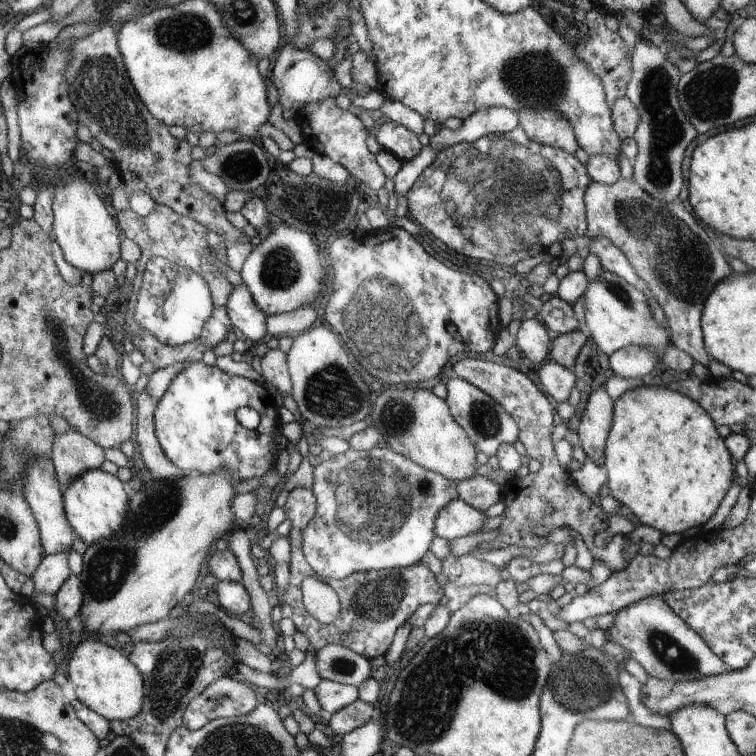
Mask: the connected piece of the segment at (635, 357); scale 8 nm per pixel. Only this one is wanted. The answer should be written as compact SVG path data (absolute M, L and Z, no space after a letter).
M627 346L616 350L608 358L608 366L613 374L622 378L636 378L649 374L658 364L659 358L651 350L640 346Z

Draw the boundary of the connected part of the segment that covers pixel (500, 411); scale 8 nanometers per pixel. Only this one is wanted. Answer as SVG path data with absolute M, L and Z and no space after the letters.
M452 376L452 380L449 380L445 386L448 390L446 402L448 402L450 414L467 431L468 438L475 444L476 450L480 450L490 457L496 454L503 445L516 442L518 423L491 395L456 376Z

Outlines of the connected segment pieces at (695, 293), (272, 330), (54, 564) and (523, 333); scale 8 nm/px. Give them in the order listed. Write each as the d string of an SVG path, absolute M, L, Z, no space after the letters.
M634 177L620 178L612 186L592 182L586 194L588 238L606 236L630 261L636 276L652 290L654 300L666 314L671 342L688 352L696 363L708 366L708 354L701 328L704 301L712 289L734 271L726 262L720 246L708 236L698 220L682 206L680 199L660 202L652 198Z
M304 306L292 312L267 315L266 332L277 338L307 331L319 323L320 317L312 306Z
M69 552L46 555L42 564L31 576L34 590L56 594L73 572L69 562Z
M534 313L521 320L516 344L532 364L543 364L550 352L554 335Z

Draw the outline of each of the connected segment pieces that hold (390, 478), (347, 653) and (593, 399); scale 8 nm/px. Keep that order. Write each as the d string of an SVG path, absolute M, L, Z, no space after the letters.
M383 444L366 451L348 449L320 462L314 467L311 487L318 503L316 514L303 534L303 553L314 575L327 582L355 572L403 569L424 562L424 558L430 557L428 551L432 550L432 542L436 542L435 521L439 512L458 499L456 488L457 482L426 470Z
M328 645L313 655L322 679L358 687L372 676L373 666L369 660L348 647Z
M603 385L590 393L577 430L582 450L590 462L604 464L607 438L613 424L614 402Z

